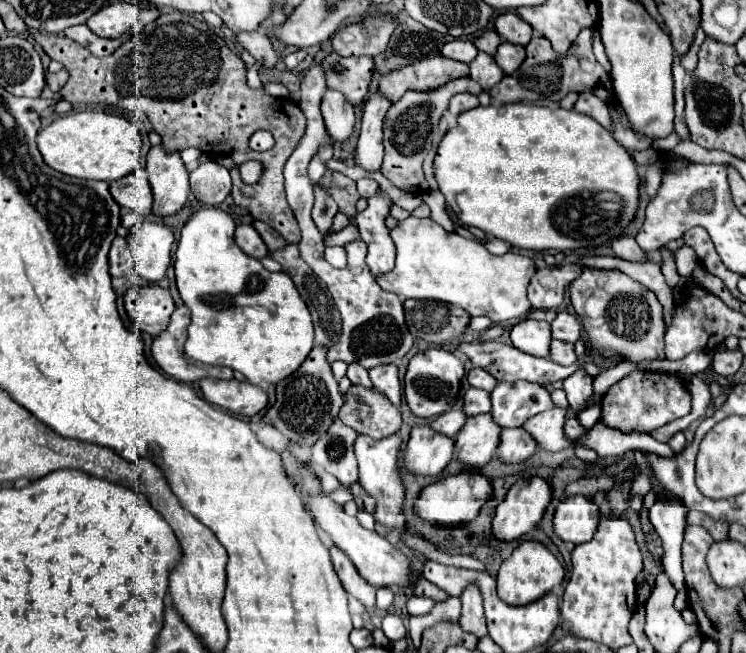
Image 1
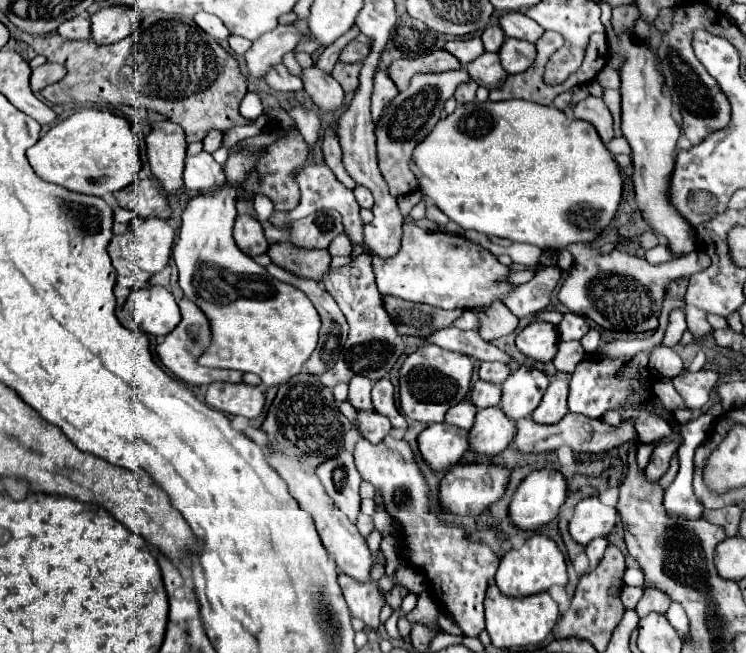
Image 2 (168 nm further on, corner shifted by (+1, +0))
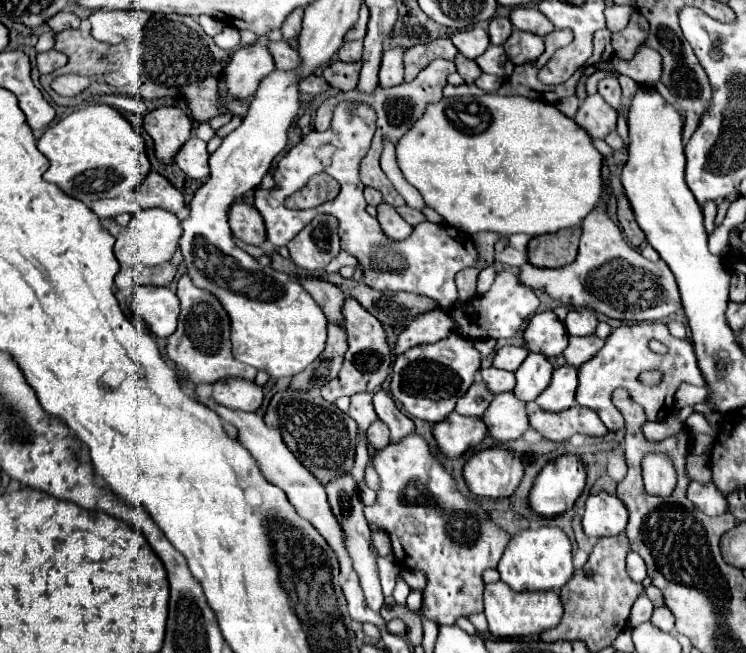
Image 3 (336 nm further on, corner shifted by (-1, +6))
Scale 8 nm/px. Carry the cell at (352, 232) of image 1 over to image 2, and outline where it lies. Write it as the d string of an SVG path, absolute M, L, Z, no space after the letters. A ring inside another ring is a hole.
M272 244L268 250L272 262L300 278L322 280L322 274L330 268L328 250L298 250L290 244Z

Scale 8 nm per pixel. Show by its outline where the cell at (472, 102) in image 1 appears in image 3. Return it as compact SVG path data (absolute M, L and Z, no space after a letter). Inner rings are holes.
M458 56L456 58L456 66L458 66L458 74L464 78L466 84L474 84L476 78L482 74L480 68L478 68L478 64L474 60L464 58L464 56Z

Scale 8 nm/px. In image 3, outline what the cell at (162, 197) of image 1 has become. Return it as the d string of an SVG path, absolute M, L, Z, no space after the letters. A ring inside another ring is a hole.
M164 106L144 116L144 128L154 140L156 158L168 166L174 164L174 156L192 136L192 120L186 110L176 106Z

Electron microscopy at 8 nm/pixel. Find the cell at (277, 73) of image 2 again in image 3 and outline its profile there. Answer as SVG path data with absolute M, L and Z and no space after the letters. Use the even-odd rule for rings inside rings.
M310 74L310 76L306 76L306 78L302 78L302 80L298 82L298 88L300 88L300 92L302 92L302 94L316 96L316 94L326 92L330 86L328 86L328 82L326 82L322 76Z

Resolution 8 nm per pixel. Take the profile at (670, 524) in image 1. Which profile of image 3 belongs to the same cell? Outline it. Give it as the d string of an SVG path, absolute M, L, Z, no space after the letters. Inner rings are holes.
M690 482L686 496L692 504L696 504L704 514L708 516L718 516L726 512L726 496L716 490L714 484L700 484L700 482Z

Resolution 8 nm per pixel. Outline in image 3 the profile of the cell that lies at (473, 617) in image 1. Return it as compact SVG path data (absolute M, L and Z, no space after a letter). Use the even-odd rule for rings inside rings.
M408 434L398 444L388 444L382 450L374 450L370 462L380 476L380 490L378 490L376 502L364 510L366 520L370 524L380 526L384 532L388 532L392 548L394 548L394 556L398 562L410 568L424 570L428 578L428 584L424 588L424 602L422 602L424 616L430 616L430 620L438 624L450 626L458 618L480 614L482 612L482 588L484 588L482 572L486 568L498 566L502 552L506 544L510 542L510 534L496 528L482 508L478 508L472 500L466 500L456 490L452 476L430 454L428 444L418 434Z

